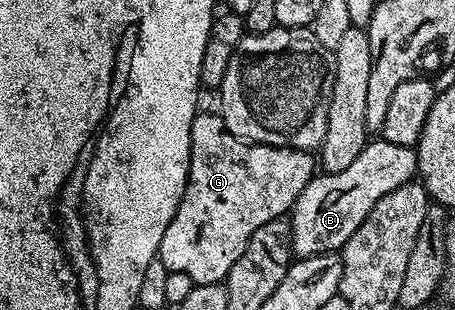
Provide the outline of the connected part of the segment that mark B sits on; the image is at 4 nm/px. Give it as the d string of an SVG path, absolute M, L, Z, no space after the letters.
M382 140L368 141L361 156L357 156L357 160L353 160L345 172L320 173L311 179L301 196L297 196L289 211L289 249L292 255L301 259L342 251L349 236L353 236L353 232L361 228L365 216L373 212L373 204L377 204L381 196L393 192L393 188L401 188L401 184L412 181L416 174L415 151L412 147Z

